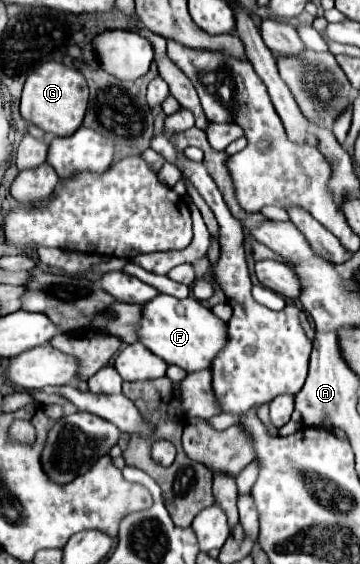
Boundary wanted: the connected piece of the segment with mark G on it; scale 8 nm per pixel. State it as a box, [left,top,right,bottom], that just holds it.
[20,61,88,137]

